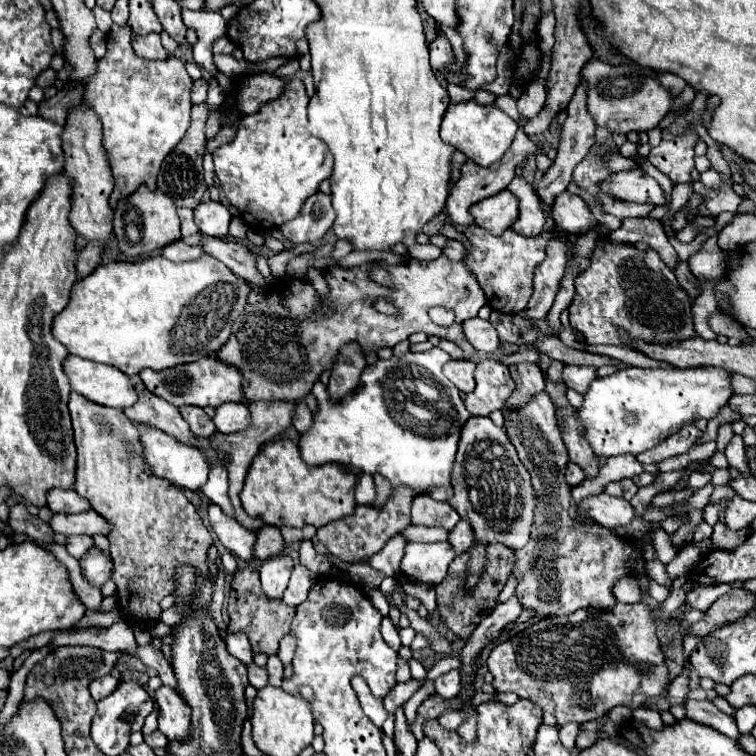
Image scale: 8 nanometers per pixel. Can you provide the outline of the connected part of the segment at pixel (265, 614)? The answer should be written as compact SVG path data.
M244 567L234 573L230 583L230 601L228 601L228 615L230 615L228 633L238 633L238 631L246 633L254 655L278 653L278 643L290 631L294 613L296 613L296 607L288 607L282 601L270 601L266 595L262 597L262 587L260 587L256 569Z

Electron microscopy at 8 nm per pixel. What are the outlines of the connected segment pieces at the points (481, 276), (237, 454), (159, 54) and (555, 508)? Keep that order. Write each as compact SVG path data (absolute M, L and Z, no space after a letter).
M470 225L464 235L472 243L472 253L464 255L470 271L474 271L482 291L488 297L488 305L496 311L516 315L526 309L528 299L532 295L532 275L534 269L546 259L546 247L554 239L552 231L544 231L538 237L524 237L506 229L502 235L490 235L486 229L478 225Z
M254 401L254 403L248 403L248 409L252 411L252 425L250 425L246 431L242 431L242 433L230 433L230 435L216 433L216 435L212 437L212 443L210 443L210 445L214 447L214 451L216 451L216 453L218 453L218 451L226 453L226 459L228 459L228 473L230 473L230 491L228 491L228 495L230 495L232 505L234 505L234 509L236 509L236 521L238 521L240 525L244 525L246 529L252 529L252 531L254 531L256 527L262 527L262 525L264 525L260 519L250 519L250 517L244 513L242 505L240 505L238 493L240 493L240 489L242 489L246 471L248 471L248 467L250 467L254 455L258 453L258 449L260 449L264 443L272 441L274 437L282 435L282 433L292 425L296 405L298 405L298 401Z
M150 33L146 37L134 37L134 49L142 59L152 59L152 61L162 61L168 59L170 53L164 49L160 43L158 33Z
M540 391L526 407L518 407L518 411L508 411L504 415L506 419L506 433L510 441L514 443L518 457L526 465L526 469L532 473L532 483L538 493L538 509L534 515L534 527L532 527L532 537L526 543L526 547L514 551L516 555L516 567L514 575L518 577L518 589L516 595L522 597L524 607L532 607L538 615L548 617L548 615L570 615L576 609L582 607L594 607L594 609L608 609L616 605L616 599L612 595L612 585L626 575L624 561L634 555L634 545L632 541L620 539L612 535L608 529L600 527L598 523L592 525L582 525L572 519L576 505L570 495L570 485L564 481L564 469L568 465L568 451L564 447L562 435L556 427L554 419L554 403L548 395L548 391Z

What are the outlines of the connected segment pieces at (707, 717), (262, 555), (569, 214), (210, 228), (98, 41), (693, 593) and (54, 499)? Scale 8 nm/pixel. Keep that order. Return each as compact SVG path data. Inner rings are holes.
M690 699L690 701L686 701L684 707L686 707L686 719L708 725L708 727L724 733L730 739L740 737L740 733L736 729L736 721L730 715L722 713L712 701L708 701L708 699L702 699L702 701Z
M264 525L258 533L256 533L258 541L254 545L254 553L258 559L270 559L270 557L276 557L280 553L284 553L286 549L286 541L280 533L278 527L270 527L270 525Z
M564 191L554 199L552 219L556 227L566 231L568 235L582 235L598 225L598 219L584 203L584 199L570 191Z
M206 201L200 203L194 209L194 221L198 229L208 237L228 237L228 225L230 225L230 211L222 203Z
M96 29L96 31L92 33L92 37L90 37L90 47L94 49L96 59L102 59L102 55L106 55L106 35L104 35L100 29Z
M722 583L715 586L694 586L686 595L686 601L695 609L706 611L713 602L731 589L730 584Z
M52 489L48 495L48 507L52 509L52 513L72 515L72 513L82 513L90 509L90 503L86 503L86 499L82 499L74 489L72 491Z

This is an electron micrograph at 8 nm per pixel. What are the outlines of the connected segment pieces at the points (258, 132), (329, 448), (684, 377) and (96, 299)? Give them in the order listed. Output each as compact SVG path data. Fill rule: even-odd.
M288 79L278 99L264 103L256 113L242 117L236 137L214 151L216 175L228 201L256 229L276 229L294 219L304 201L332 173L332 155L326 143L306 131L308 93L300 79Z
M438 347L422 353L410 351L404 357L392 357L388 361L378 359L374 367L368 367L362 373L362 383L358 389L354 389L350 395L346 395L346 399L340 399L338 403L330 403L327 387L318 379L311 391L318 399L318 413L314 415L312 429L304 433L298 443L302 459L308 465L340 463L370 475L380 473L390 481L392 491L406 485L414 491L414 495L424 495L434 487L450 487L460 431L470 419L470 413L464 407L458 387L442 373L446 361L450 361L450 355Z
M698 367L698 369L624 369L616 371L608 377L594 379L584 393L582 407L576 409L576 419L580 421L584 429L584 437L590 443L592 451L606 461L612 455L640 455L646 449L652 449L666 437L674 435L682 425L690 425L696 419L714 419L718 409L728 403L732 397L730 389L730 379L728 371L718 369L718 367ZM626 413L632 413L636 417L634 423L626 423L624 417Z
M206 253L194 261L184 263L168 261L162 255L136 263L110 261L98 265L92 275L74 283L66 309L54 317L52 333L68 347L70 355L114 365L132 377L144 367L160 371L178 363L190 363L218 353L232 333L234 319L242 315L248 293L250 285L244 279L236 277L218 259Z

